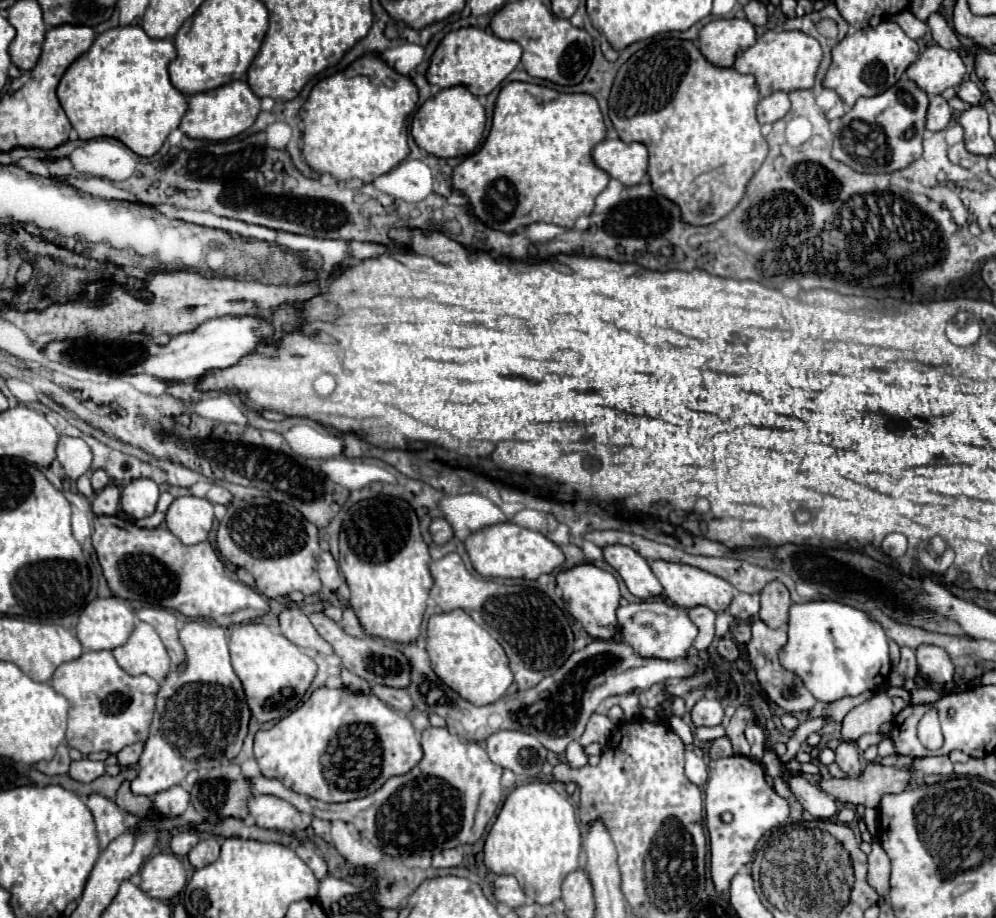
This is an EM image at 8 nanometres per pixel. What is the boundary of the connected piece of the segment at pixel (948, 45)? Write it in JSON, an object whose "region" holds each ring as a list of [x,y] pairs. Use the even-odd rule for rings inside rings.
{"region":[[[932,13],[926,23],[928,23],[930,31],[932,31],[932,39],[940,47],[944,47],[944,49],[958,49],[960,47],[960,41],[958,41],[954,29],[946,23],[946,19],[940,13]]]}

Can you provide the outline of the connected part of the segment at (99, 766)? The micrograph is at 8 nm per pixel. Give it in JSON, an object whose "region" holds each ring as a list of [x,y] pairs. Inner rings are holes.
{"region":[[[80,759],[80,761],[72,761],[68,775],[76,781],[82,783],[90,783],[96,777],[104,775],[104,763],[102,761],[92,761],[92,759]]]}

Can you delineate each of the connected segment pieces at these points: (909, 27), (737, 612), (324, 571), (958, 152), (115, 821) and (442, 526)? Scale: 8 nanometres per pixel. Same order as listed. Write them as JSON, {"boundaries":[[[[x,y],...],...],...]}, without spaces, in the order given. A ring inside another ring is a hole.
{"boundaries":[[[[902,11],[902,13],[894,15],[892,19],[904,29],[904,33],[906,33],[910,39],[920,39],[920,37],[926,33],[926,29],[928,29],[926,23],[920,21],[920,19],[916,19],[910,11]]],[[[738,593],[728,607],[728,613],[734,619],[740,619],[740,621],[756,617],[758,611],[760,611],[760,597],[758,595],[748,595],[748,593]]],[[[322,553],[322,555],[320,555],[318,571],[320,571],[322,585],[328,587],[330,591],[338,591],[340,585],[344,583],[344,579],[342,579],[342,575],[340,575],[340,571],[338,571],[338,565],[336,565],[336,561],[332,559],[330,553]]],[[[956,143],[956,145],[952,145],[952,147],[948,149],[948,157],[950,157],[952,163],[962,165],[962,167],[966,167],[966,169],[972,167],[972,165],[978,161],[978,155],[968,153],[968,149],[966,149],[964,143]]],[[[90,795],[86,799],[86,805],[94,815],[100,845],[102,845],[102,849],[106,849],[110,841],[114,841],[120,833],[124,833],[124,829],[126,829],[124,813],[118,809],[118,805],[114,801],[110,801],[108,797],[102,797],[102,795]]],[[[438,517],[438,519],[434,519],[432,523],[430,523],[430,535],[432,535],[432,541],[436,543],[436,545],[444,545],[444,543],[448,543],[450,539],[452,539],[452,527],[448,525],[448,521],[446,519],[442,519],[442,517]]]]}

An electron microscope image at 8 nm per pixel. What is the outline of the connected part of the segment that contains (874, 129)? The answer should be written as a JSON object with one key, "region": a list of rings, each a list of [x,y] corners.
{"region":[[[906,75],[888,91],[874,97],[860,97],[842,117],[842,127],[834,139],[832,157],[860,173],[892,173],[908,167],[922,155],[922,133],[926,125],[928,95]]]}

